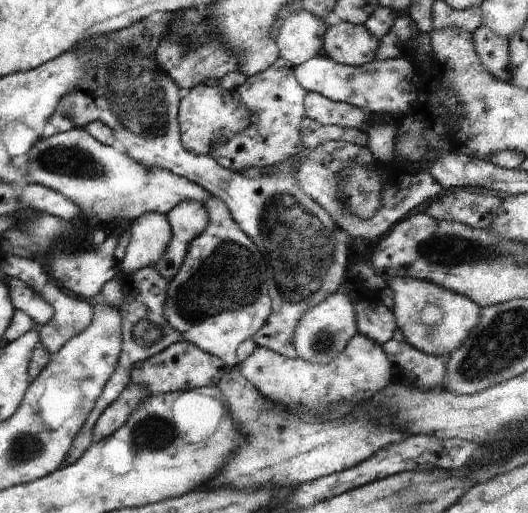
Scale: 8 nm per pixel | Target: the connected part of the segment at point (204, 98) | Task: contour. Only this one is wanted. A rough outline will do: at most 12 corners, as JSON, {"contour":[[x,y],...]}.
{"contour":[[193,86],[179,104],[182,144],[209,155],[250,126],[220,86]]}

